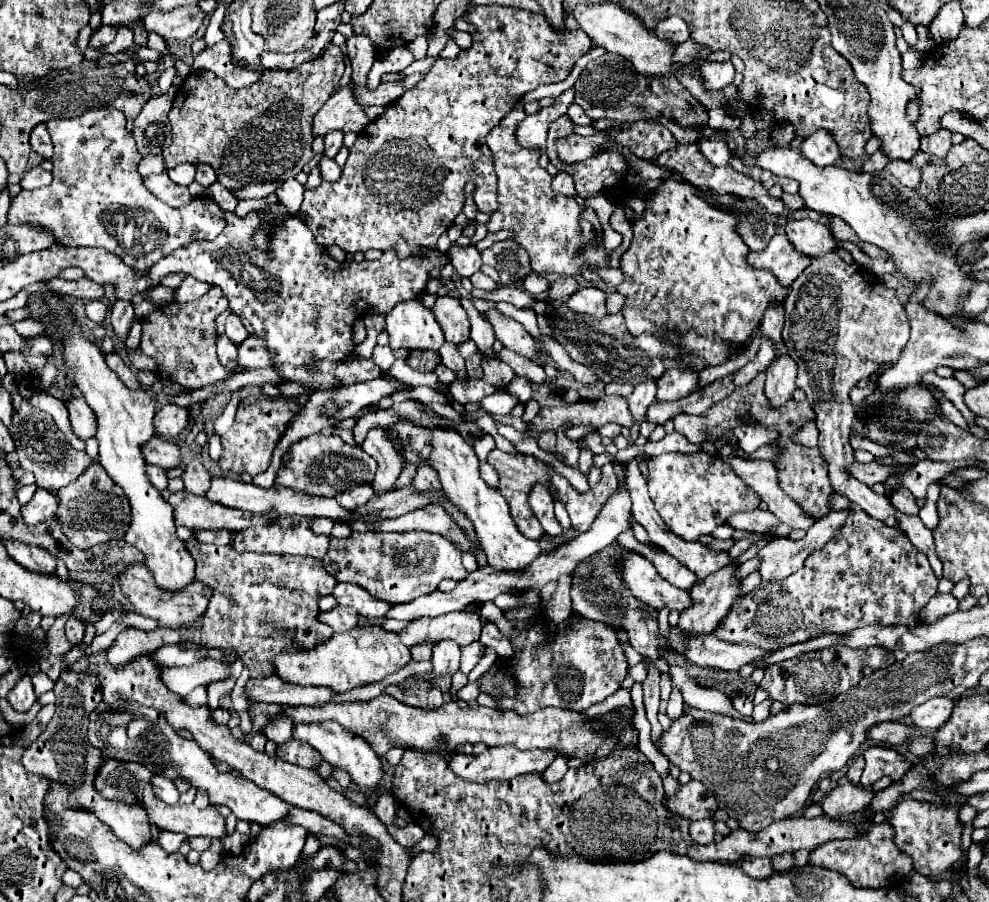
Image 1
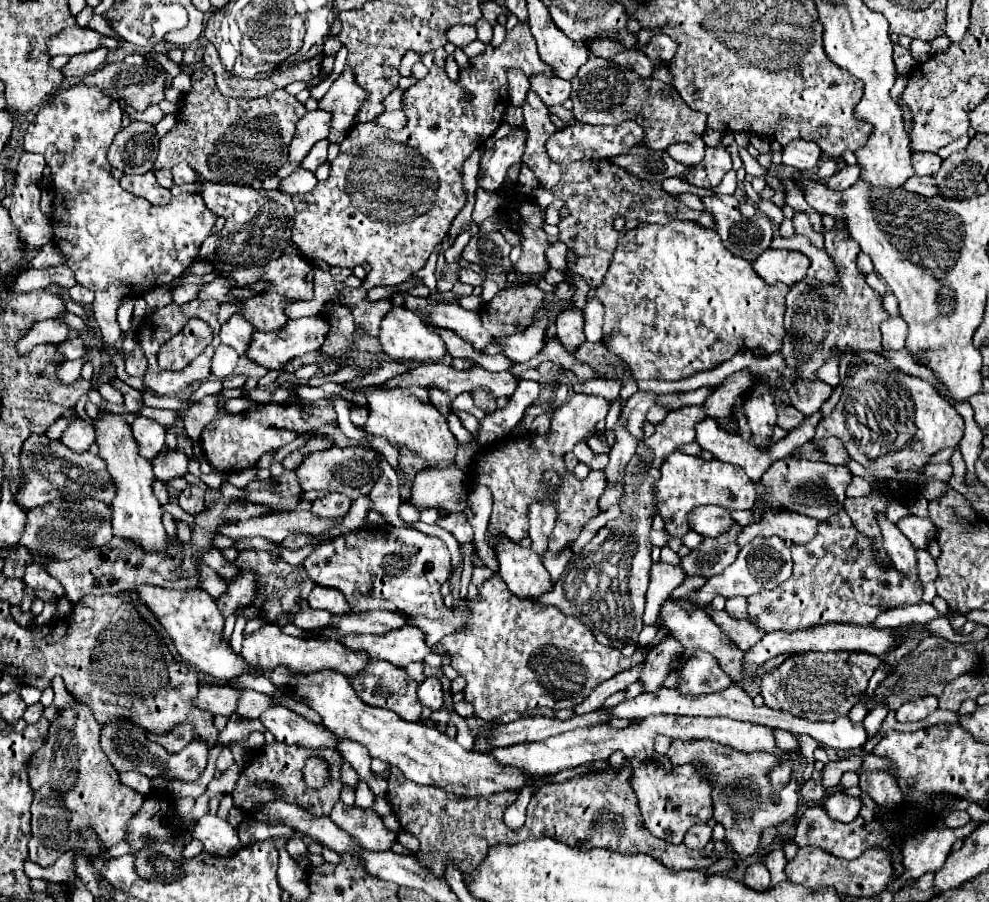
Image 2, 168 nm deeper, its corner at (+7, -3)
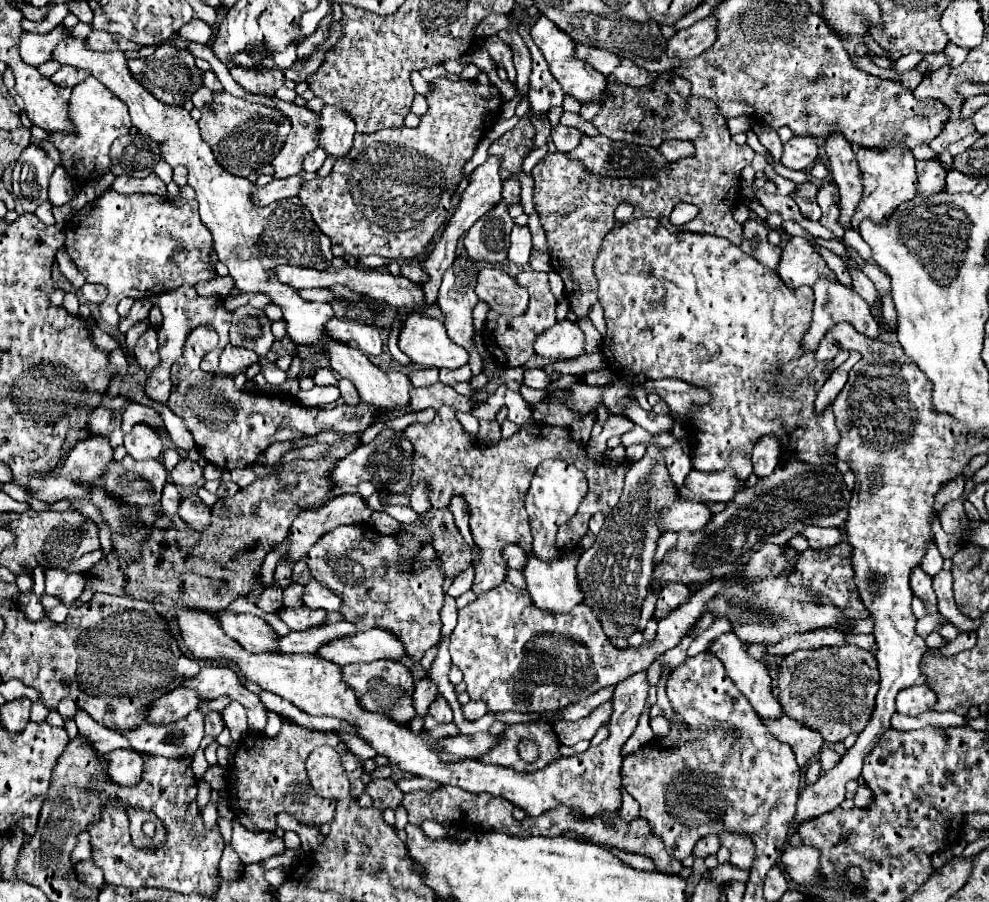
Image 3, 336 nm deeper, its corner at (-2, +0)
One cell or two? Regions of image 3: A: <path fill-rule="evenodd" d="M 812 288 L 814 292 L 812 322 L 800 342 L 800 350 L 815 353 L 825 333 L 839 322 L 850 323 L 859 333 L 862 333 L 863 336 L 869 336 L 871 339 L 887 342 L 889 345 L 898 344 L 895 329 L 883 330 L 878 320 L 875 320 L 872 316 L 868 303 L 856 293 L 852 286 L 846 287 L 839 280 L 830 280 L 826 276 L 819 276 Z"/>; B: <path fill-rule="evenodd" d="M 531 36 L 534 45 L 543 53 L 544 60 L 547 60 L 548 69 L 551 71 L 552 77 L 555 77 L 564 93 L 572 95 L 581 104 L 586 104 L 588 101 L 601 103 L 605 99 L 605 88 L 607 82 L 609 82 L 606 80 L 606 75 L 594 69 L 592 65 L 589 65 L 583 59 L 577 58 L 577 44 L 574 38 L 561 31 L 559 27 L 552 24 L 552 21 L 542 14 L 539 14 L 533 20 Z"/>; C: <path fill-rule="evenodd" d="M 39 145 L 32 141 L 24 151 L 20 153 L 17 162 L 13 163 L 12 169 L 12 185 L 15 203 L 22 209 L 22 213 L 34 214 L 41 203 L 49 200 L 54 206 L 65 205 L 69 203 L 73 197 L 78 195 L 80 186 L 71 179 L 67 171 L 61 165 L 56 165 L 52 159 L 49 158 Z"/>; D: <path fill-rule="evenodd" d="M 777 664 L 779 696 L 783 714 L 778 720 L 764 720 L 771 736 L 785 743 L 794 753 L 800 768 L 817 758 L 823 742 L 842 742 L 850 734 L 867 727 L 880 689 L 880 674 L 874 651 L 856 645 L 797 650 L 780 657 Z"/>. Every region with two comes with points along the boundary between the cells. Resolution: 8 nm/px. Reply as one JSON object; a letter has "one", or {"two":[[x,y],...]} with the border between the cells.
{"A":"one","B":"one","C":{"two":[[56,165],[48,180],[48,199]]},"D":{"two":[[783,714],[817,730],[824,740]]}}

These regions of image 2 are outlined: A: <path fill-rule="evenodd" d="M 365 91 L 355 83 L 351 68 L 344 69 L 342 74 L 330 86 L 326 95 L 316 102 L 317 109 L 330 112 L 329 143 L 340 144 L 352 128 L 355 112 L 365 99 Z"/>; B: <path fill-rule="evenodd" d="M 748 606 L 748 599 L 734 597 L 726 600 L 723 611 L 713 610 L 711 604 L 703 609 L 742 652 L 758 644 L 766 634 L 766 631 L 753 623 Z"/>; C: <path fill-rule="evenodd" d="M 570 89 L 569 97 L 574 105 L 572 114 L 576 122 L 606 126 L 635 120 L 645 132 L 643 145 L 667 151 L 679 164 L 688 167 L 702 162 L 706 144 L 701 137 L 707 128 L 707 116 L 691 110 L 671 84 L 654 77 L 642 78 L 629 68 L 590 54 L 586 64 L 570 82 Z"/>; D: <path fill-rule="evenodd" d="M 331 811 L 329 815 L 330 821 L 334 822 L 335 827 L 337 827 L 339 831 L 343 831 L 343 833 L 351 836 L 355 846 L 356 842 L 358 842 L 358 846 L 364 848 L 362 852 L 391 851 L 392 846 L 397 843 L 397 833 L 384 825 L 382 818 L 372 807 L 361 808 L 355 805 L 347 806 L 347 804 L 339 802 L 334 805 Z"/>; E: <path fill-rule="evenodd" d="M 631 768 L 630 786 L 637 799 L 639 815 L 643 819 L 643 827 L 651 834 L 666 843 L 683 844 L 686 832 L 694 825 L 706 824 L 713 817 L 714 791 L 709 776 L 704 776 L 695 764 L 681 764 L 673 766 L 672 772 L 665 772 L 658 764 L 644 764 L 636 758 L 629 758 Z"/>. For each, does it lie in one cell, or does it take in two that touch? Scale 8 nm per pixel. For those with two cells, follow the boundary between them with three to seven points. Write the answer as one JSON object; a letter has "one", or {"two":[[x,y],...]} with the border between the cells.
{"A":"one","B":{"two":[[723,611],[735,619],[751,620]]},"C":{"two":[[700,138],[697,137],[688,141],[673,143],[667,150]]},"D":"one","E":"one"}

